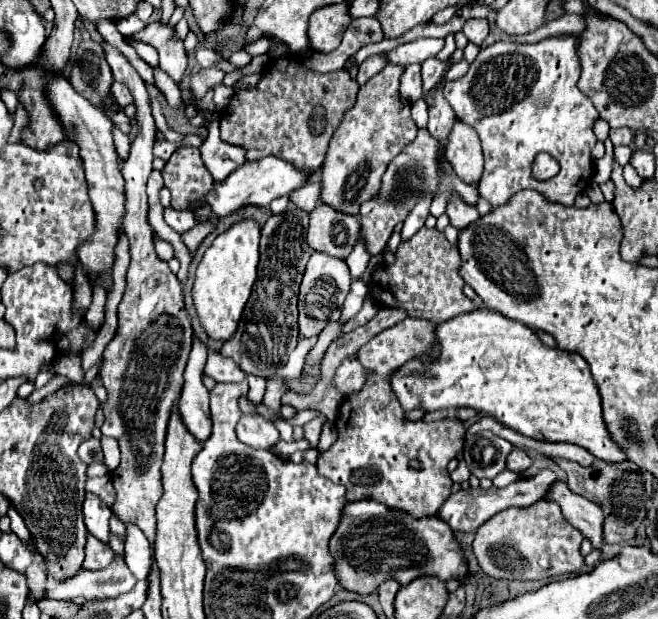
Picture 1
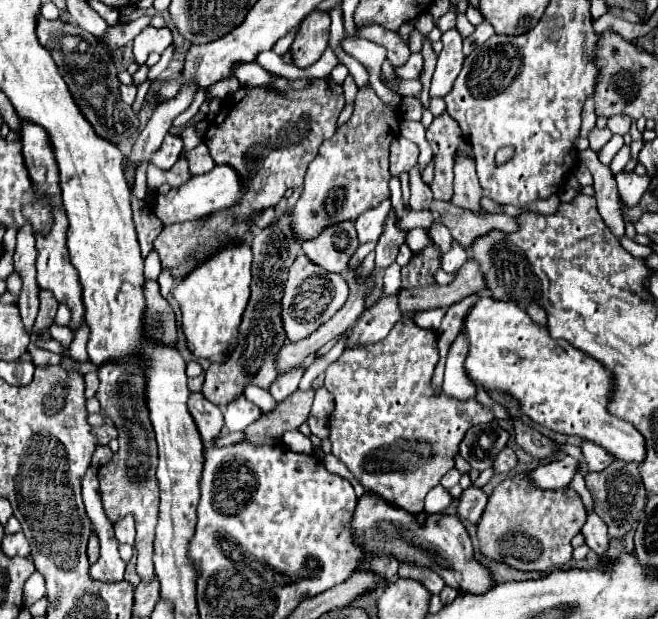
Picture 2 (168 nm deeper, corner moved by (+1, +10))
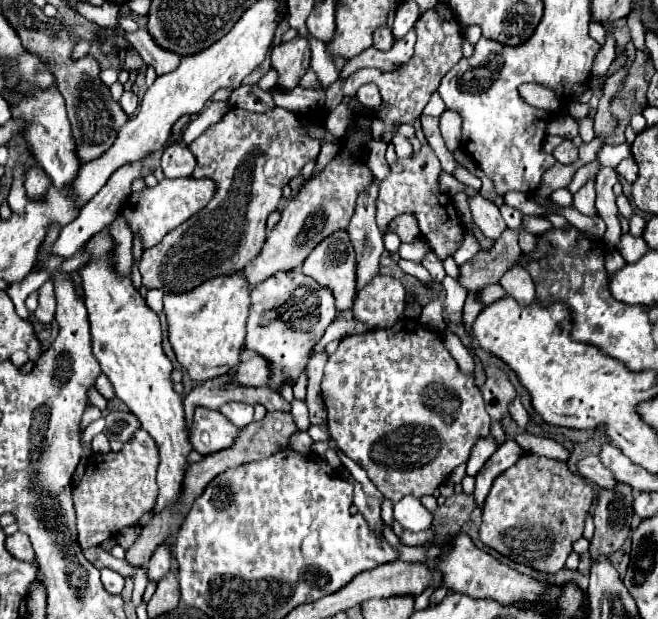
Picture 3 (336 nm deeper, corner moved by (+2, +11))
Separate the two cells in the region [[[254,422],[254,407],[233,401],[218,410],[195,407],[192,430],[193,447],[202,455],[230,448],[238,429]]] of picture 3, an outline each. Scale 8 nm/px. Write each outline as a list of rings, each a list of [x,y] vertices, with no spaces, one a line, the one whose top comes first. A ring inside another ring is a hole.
[[[233,401],[218,409],[223,417],[230,420],[237,429],[244,428],[247,424],[254,422],[254,407],[244,402]]]
[[[195,407],[192,430],[193,447],[202,455],[230,448],[238,429],[219,410]]]

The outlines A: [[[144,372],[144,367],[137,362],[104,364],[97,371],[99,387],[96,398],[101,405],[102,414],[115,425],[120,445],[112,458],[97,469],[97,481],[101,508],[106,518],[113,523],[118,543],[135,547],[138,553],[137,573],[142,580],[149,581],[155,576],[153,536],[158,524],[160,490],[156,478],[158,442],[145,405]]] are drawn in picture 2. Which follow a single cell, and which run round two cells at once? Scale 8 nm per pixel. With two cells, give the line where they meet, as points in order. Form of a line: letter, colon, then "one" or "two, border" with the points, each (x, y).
A: two, border (113, 524), (124, 516), (129, 515), (134, 522), (135, 546)

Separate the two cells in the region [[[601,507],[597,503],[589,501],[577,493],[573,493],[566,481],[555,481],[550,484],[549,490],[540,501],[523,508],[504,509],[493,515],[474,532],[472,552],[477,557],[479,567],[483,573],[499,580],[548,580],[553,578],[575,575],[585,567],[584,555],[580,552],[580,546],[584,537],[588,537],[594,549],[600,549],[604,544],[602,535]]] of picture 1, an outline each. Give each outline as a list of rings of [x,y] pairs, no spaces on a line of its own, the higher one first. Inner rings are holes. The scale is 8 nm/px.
[[[555,481],[550,484],[543,499],[559,505],[565,520],[575,527],[584,537],[588,537],[594,549],[600,549],[604,544],[602,535],[602,515],[601,507],[597,503],[589,501],[577,493],[573,493],[566,481]]]
[[[545,499],[523,508],[504,509],[493,515],[474,532],[472,552],[477,557],[483,573],[499,580],[548,580],[575,575],[585,567],[584,555],[580,552],[583,534],[563,517],[559,505]]]

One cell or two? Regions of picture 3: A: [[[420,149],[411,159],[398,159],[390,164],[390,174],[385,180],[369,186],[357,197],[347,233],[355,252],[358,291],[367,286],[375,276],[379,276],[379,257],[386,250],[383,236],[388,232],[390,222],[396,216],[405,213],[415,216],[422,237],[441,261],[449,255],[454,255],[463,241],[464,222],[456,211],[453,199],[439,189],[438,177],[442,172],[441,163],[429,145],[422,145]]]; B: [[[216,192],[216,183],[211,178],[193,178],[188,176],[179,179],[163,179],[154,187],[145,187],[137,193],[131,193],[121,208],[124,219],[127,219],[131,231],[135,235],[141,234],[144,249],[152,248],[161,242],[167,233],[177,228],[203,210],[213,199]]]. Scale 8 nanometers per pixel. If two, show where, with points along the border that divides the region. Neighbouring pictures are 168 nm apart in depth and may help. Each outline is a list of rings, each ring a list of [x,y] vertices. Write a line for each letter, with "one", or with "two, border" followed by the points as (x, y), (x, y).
A: two, border (378, 182), (375, 201), (375, 222), (383, 233)
B: one

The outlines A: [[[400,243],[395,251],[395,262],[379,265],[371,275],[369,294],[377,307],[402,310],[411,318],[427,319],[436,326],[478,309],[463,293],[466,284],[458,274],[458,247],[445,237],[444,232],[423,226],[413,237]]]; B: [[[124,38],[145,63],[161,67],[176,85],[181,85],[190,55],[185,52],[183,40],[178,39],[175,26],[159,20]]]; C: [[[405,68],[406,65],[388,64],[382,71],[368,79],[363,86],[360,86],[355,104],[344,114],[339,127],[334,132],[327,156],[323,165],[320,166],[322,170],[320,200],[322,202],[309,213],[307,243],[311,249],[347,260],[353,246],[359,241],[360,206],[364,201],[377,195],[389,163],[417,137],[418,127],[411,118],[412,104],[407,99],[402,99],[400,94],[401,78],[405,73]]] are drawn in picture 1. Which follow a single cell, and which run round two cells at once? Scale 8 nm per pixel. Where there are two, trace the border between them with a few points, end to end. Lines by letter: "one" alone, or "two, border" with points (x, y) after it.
A: one
B: two, border (131, 38), (147, 42), (156, 49), (158, 53), (158, 66)
C: two, border (321, 202), (327, 202), (341, 211), (357, 215)

